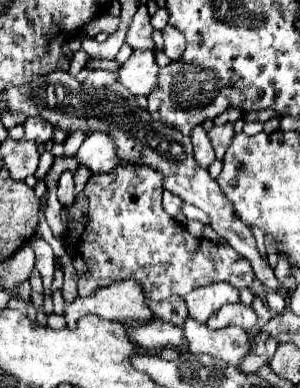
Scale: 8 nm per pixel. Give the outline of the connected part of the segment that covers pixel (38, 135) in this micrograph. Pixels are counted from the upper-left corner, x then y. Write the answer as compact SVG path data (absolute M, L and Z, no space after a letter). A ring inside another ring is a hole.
M28 118L24 122L24 140L32 140L36 144L52 140L52 124L40 118Z

